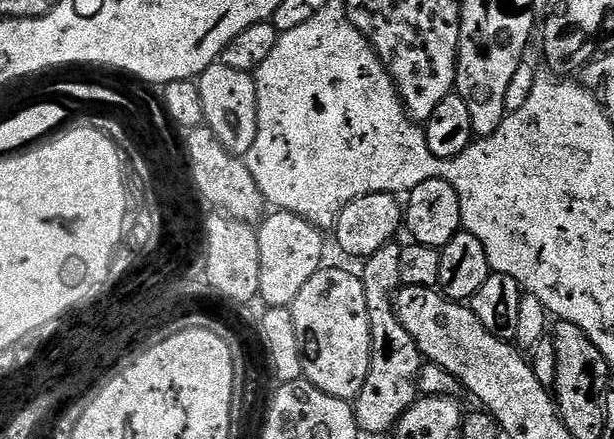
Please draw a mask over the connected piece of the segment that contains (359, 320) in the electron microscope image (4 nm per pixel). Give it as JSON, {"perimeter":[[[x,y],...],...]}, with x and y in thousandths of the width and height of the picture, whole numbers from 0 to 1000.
{"perimeter":[[[528,606],[490,656],[490,667],[476,686],[474,720],[477,749],[484,749],[484,786],[493,825],[493,861],[516,877],[523,895],[536,895],[536,904],[575,913],[588,895],[588,877],[594,877],[594,859],[604,829],[604,743],[601,740],[601,704],[594,695],[594,658],[590,633],[583,624],[570,626],[552,608]]]}

